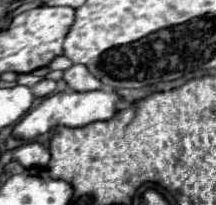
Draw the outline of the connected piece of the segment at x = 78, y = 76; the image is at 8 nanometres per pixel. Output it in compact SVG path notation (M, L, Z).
M72 65L72 67L68 67L64 71L62 79L74 91L94 91L94 89L102 89L102 83L96 81L96 77L92 77L92 73L84 65Z

